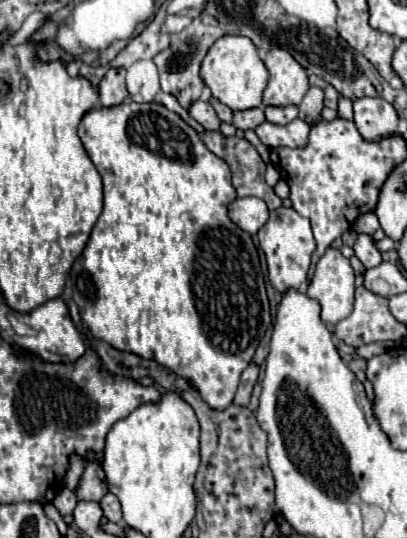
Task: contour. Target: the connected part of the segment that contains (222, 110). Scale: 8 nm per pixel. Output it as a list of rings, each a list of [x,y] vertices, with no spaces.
[[[210,98],[210,104],[214,106],[214,110],[216,110],[216,114],[218,114],[218,118],[220,118],[222,122],[232,124],[232,110],[230,110],[226,104],[222,104],[218,98]]]

